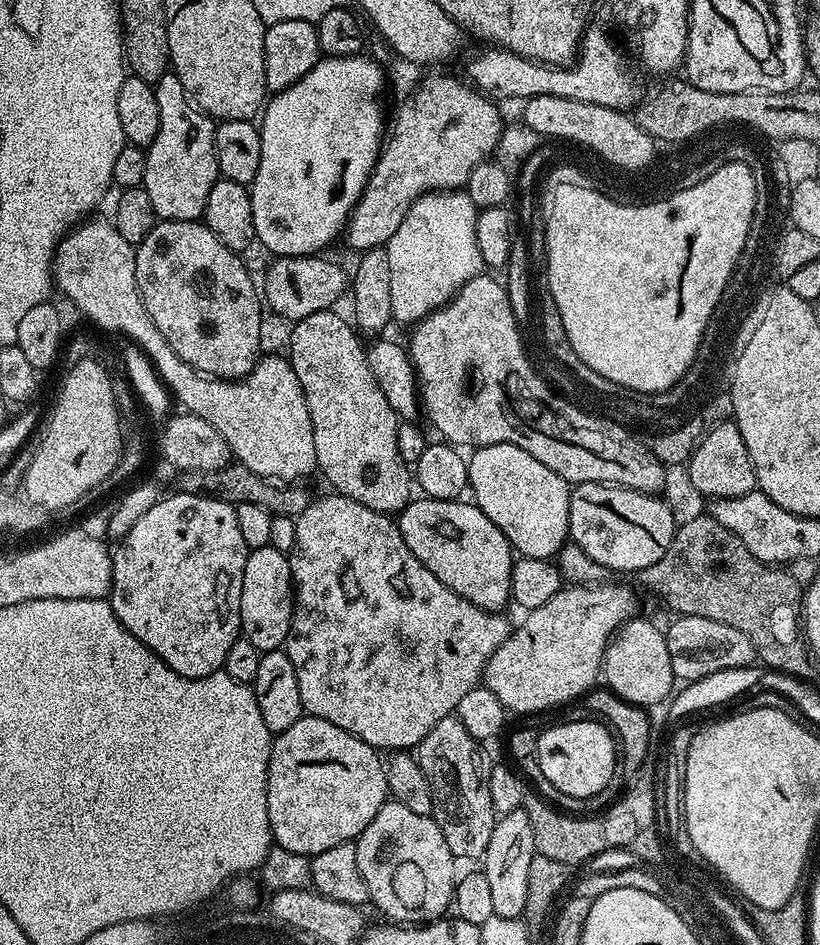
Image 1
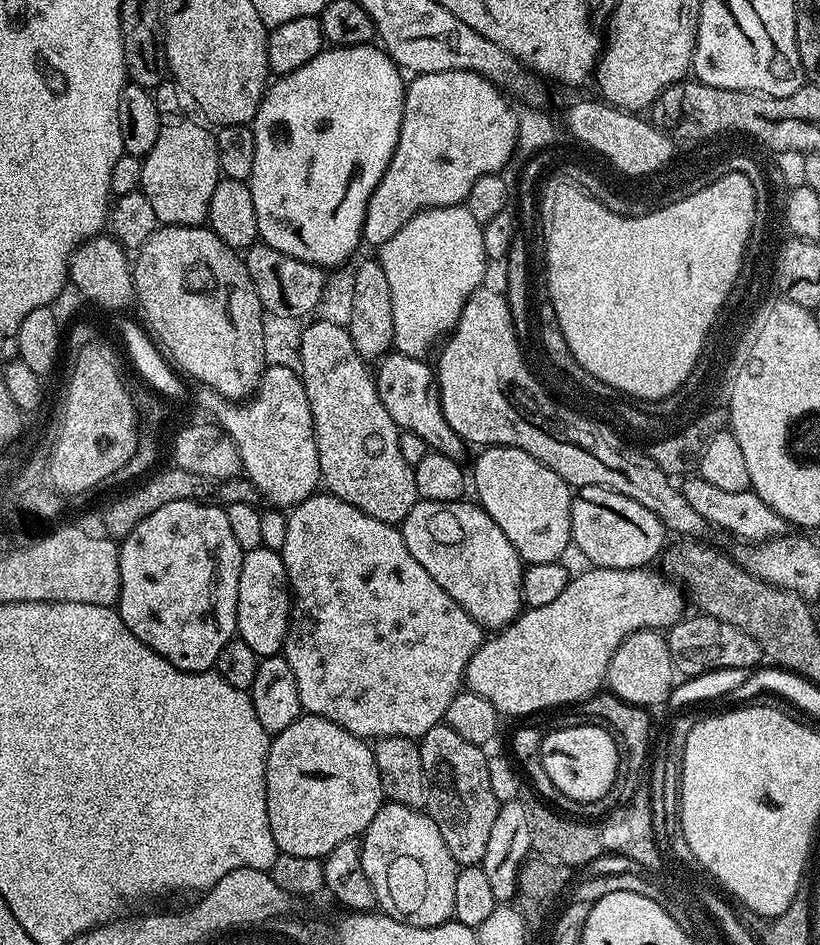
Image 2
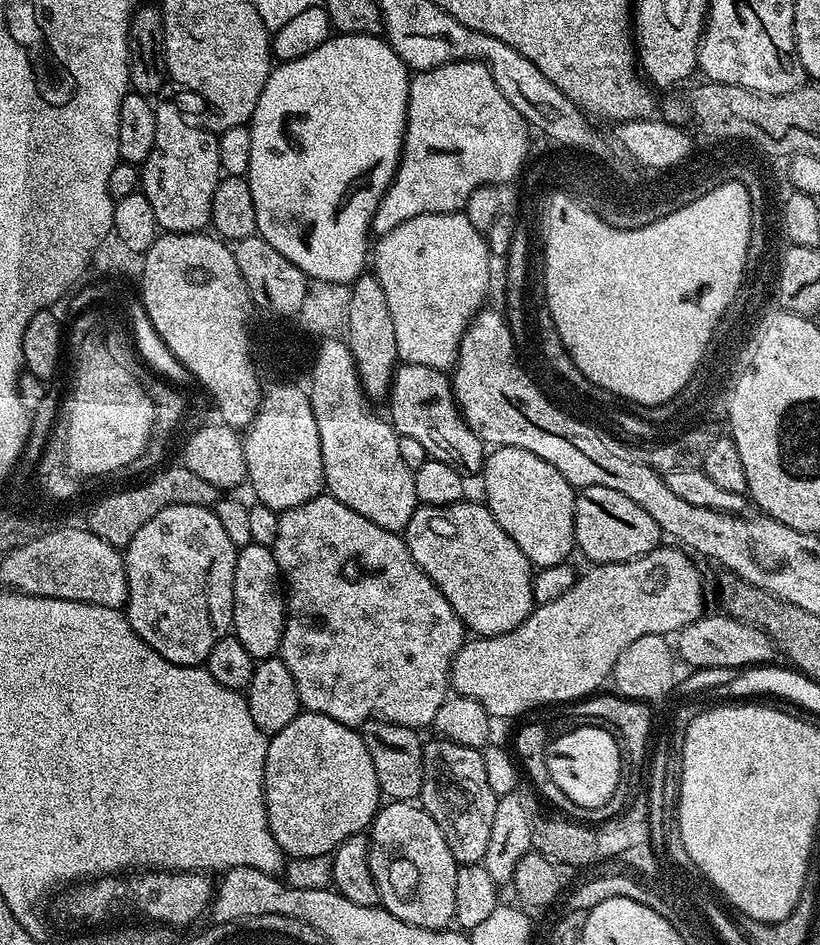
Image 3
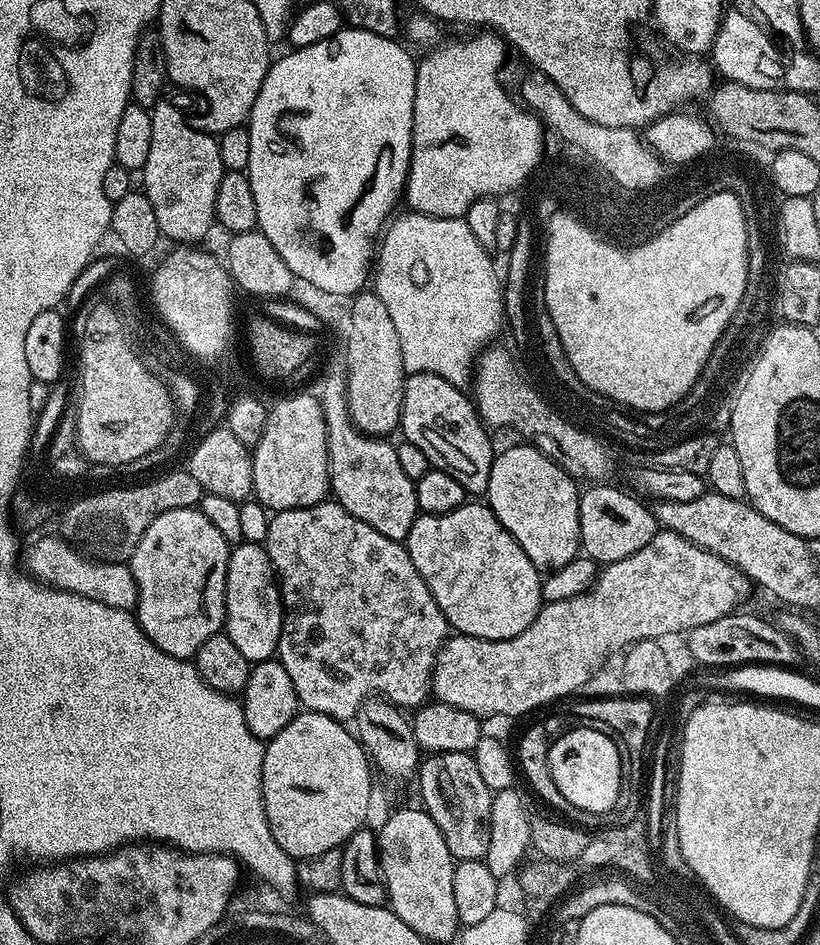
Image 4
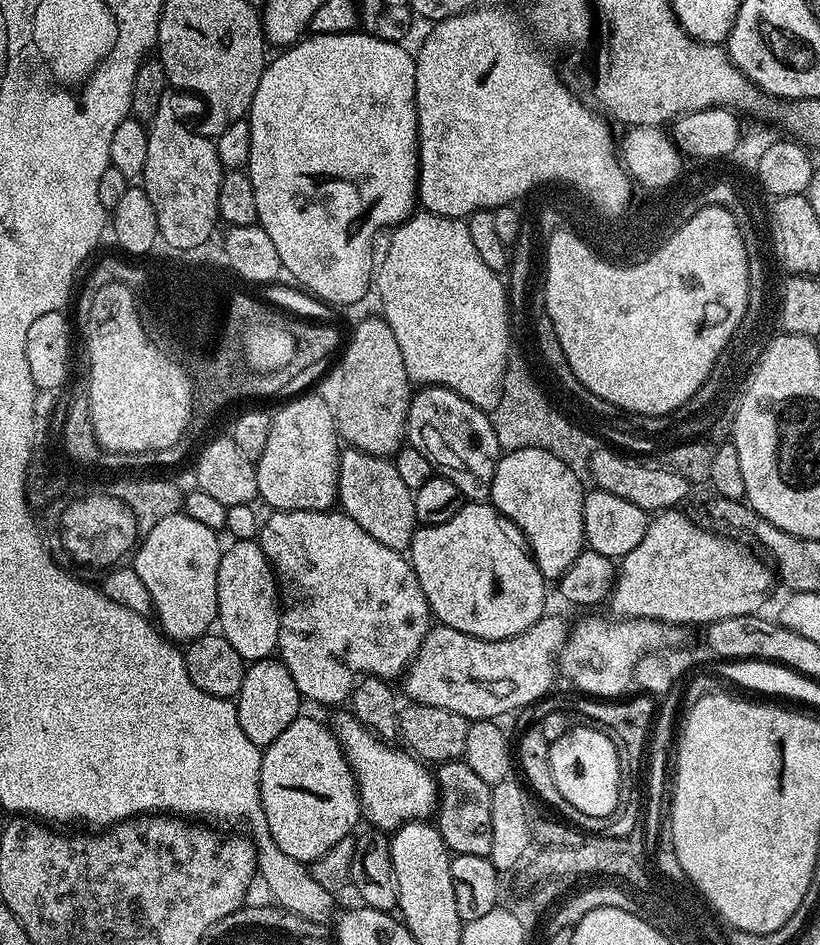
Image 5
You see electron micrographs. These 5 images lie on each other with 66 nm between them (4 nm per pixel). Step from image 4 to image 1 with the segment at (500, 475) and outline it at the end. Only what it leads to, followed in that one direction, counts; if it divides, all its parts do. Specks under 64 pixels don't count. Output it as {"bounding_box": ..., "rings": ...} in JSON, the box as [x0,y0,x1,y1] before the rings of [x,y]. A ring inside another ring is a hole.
{"bounding_box":[467,444,572,560],"rings":[[[487,444],[471,454],[467,457],[468,487],[476,507],[506,534],[520,556],[552,560],[569,539],[572,493],[568,481],[513,444]]]}

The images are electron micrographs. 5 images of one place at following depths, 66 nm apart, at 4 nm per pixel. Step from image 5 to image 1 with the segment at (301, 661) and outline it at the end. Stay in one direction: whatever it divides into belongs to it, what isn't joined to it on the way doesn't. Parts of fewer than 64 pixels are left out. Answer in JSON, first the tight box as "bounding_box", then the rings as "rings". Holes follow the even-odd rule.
{"bounding_box":[283,494,510,750],"rings":[[[327,494],[321,498],[313,499],[311,504],[302,510],[302,514],[295,517],[296,529],[294,530],[294,546],[287,553],[292,571],[294,585],[294,607],[288,638],[284,642],[283,651],[287,652],[290,662],[294,662],[294,674],[298,674],[298,694],[302,694],[302,706],[309,716],[317,716],[326,722],[334,722],[342,730],[354,734],[362,742],[369,744],[377,750],[412,750],[417,744],[442,722],[442,718],[453,715],[462,702],[465,694],[481,683],[484,675],[484,667],[488,660],[506,642],[510,631],[510,623],[504,614],[479,608],[466,598],[454,594],[450,586],[442,586],[418,558],[406,546],[406,542],[400,533],[399,523],[391,515],[370,510],[370,506],[362,506],[362,502],[354,502],[350,498],[339,494]]]}

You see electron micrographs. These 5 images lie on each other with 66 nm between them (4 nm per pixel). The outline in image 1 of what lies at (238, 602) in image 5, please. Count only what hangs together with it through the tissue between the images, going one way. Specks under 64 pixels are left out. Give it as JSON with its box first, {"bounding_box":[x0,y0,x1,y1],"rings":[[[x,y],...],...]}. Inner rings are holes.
{"bounding_box":[239,546,294,654],"rings":[[[271,546],[251,549],[246,558],[246,570],[242,570],[239,631],[243,639],[250,641],[261,654],[283,649],[293,607],[294,585],[287,555]]]}

